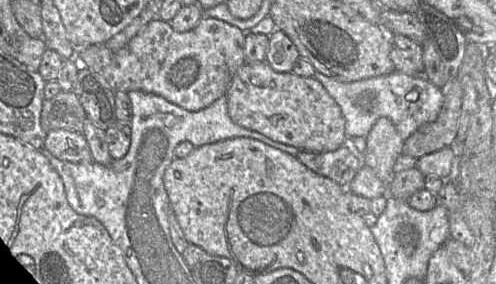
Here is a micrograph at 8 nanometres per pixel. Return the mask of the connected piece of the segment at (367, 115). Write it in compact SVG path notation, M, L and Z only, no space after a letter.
M397 70L387 75L348 83L334 80L317 71L314 77L340 106L348 137L366 138L375 122L380 117L387 117L404 141L423 124L436 120L444 100L441 88L425 76L409 76Z

